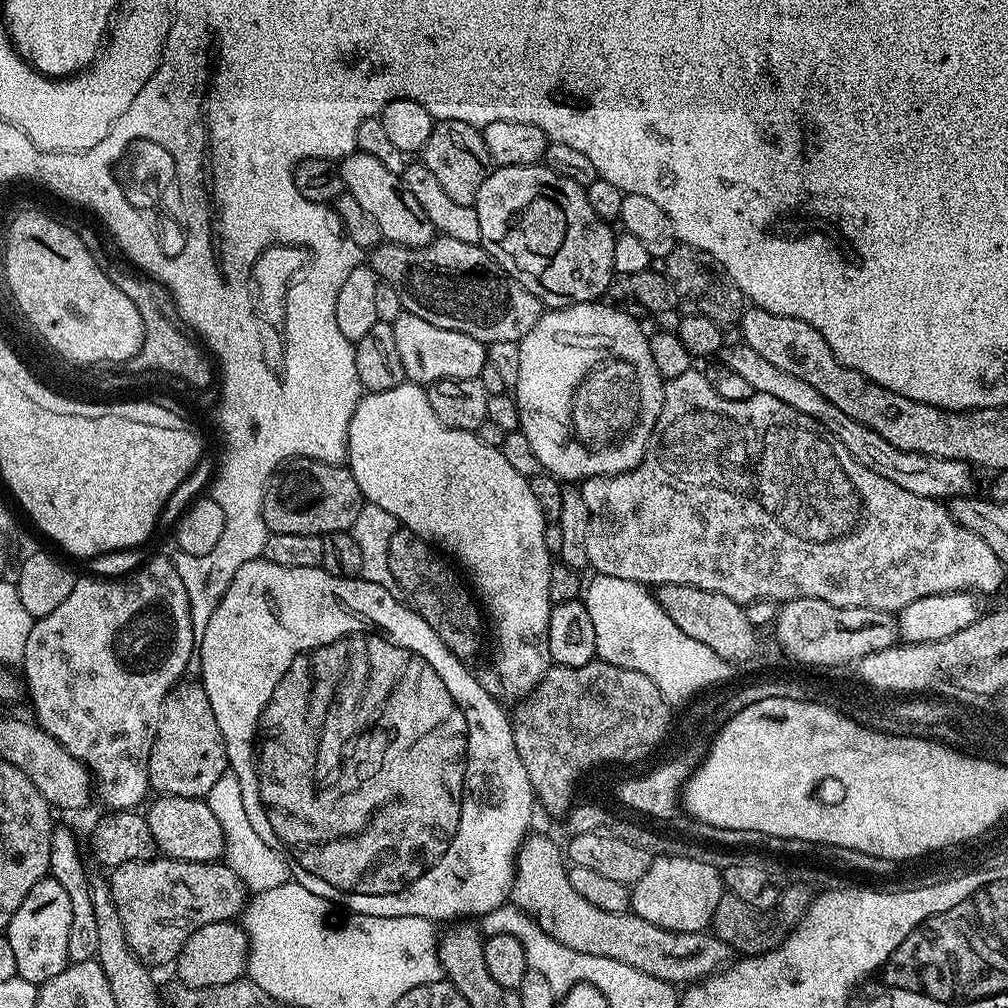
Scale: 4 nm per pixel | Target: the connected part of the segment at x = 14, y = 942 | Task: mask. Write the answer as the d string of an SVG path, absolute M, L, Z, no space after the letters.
M51 878L39 880L34 890L26 894L22 906L18 906L18 914L14 914L6 929L10 946L14 949L18 961L16 975L21 976L26 982L39 986L50 978L62 974L62 970L70 963L68 947L71 921L70 897L62 887L62 882Z

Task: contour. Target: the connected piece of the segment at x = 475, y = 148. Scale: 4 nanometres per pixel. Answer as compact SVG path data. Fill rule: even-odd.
M441 120L433 123L430 138L422 149L422 162L428 167L430 174L438 178L442 190L446 190L446 194L454 198L454 202L471 205L475 205L478 190L482 182L486 182L489 172L494 167L490 150L486 150L481 129L457 120Z

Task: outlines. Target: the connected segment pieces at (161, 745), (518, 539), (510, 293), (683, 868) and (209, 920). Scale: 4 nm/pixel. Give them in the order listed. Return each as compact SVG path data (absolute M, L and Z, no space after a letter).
M181 682L166 694L160 711L154 746L150 750L148 782L153 793L178 798L207 797L229 771L228 751L218 730L218 718L210 710L203 684Z
M411 382L399 384L390 390L368 392L361 395L348 427L346 467L352 473L354 482L358 482L358 490L363 494L367 503L382 507L387 513L392 514L403 527L409 528L414 534L418 534L422 539L427 540L429 545L437 546L436 544L440 544L441 549L439 548L439 551L441 553L447 554L461 569L464 567L468 571L469 577L467 576L467 579L470 581L487 619L488 616L492 619L492 628L496 631L496 653L492 656L492 668L486 669L482 674L479 673L480 685L491 696L495 696L504 702L516 699L516 701L519 701L521 698L531 696L533 690L538 687L540 680L548 673L548 669L552 664L552 655L548 645L548 627L550 626L550 618L554 607L550 598L550 570L554 563L554 556L550 551L549 537L544 537L546 521L542 510L538 506L538 501L534 499L534 494L530 490L528 477L518 474L518 470L514 470L514 466L510 466L510 462L506 462L506 458L498 448L486 446L486 442L479 440L475 432L454 430L448 428L442 422L438 422L438 414L434 414L434 410L430 410L427 391L421 385Z
M437 235L421 248L381 242L371 249L370 256L370 265L379 279L394 286L400 293L403 311L418 314L418 318L426 318L426 322L434 322L434 326L470 334L470 338L481 340L486 346L494 342L518 342L526 334L530 334L530 330L534 330L534 322L538 322L540 317L540 299L530 294L530 290L526 290L522 282L513 280L502 265L479 244L458 242L458 238Z
M657 855L650 870L639 882L631 885L631 911L654 926L668 931L702 932L711 925L720 901L726 895L726 881L722 872L687 856Z
M167 858L126 862L125 865L111 869L110 883L114 906L118 906L118 918L122 918L122 930L126 930L126 942L132 947L136 957L149 966L171 965L194 930L223 920L235 921L243 913L250 896L242 878L224 862L203 864Z

